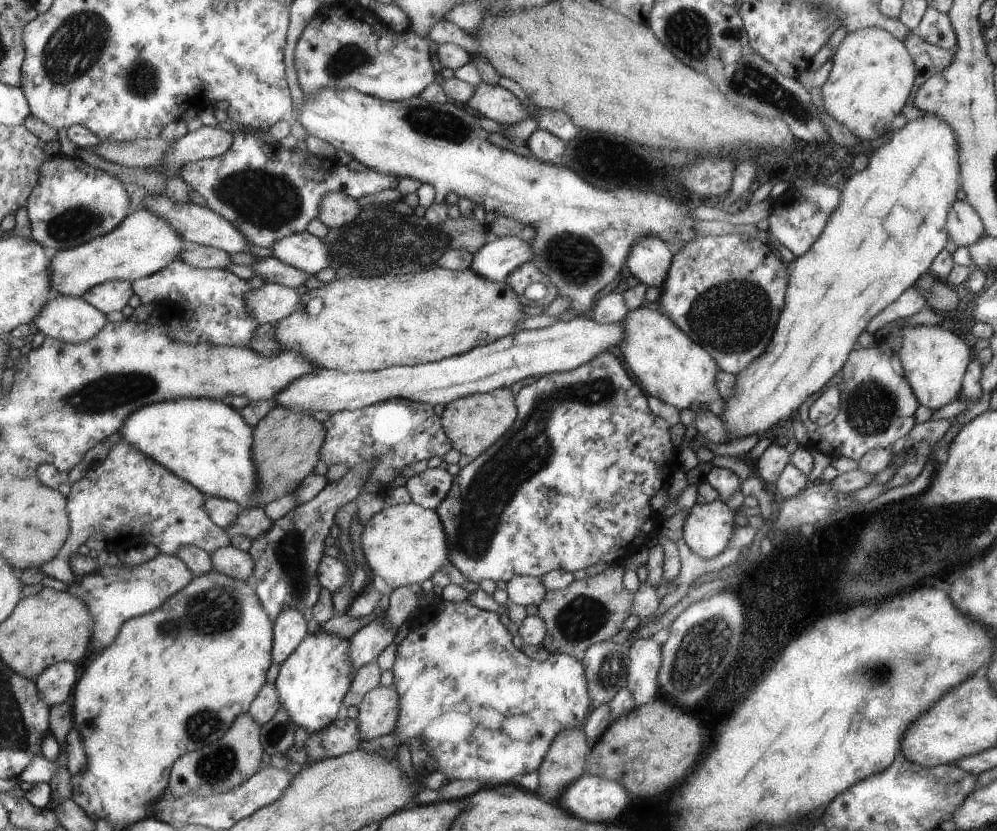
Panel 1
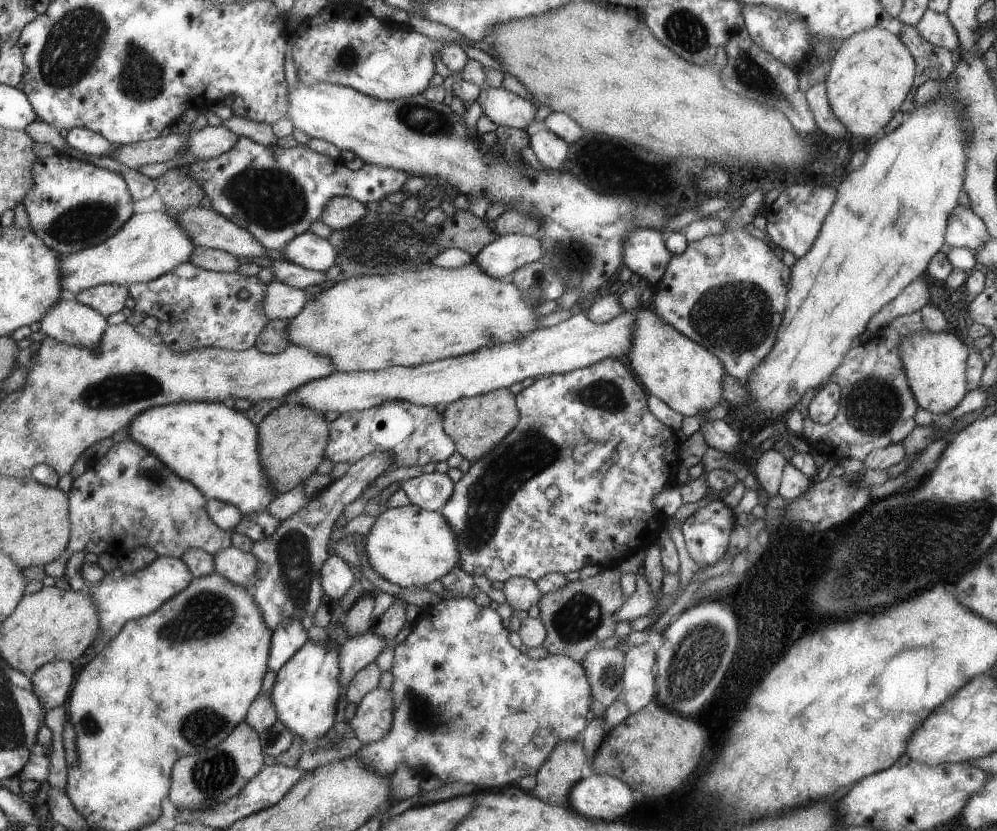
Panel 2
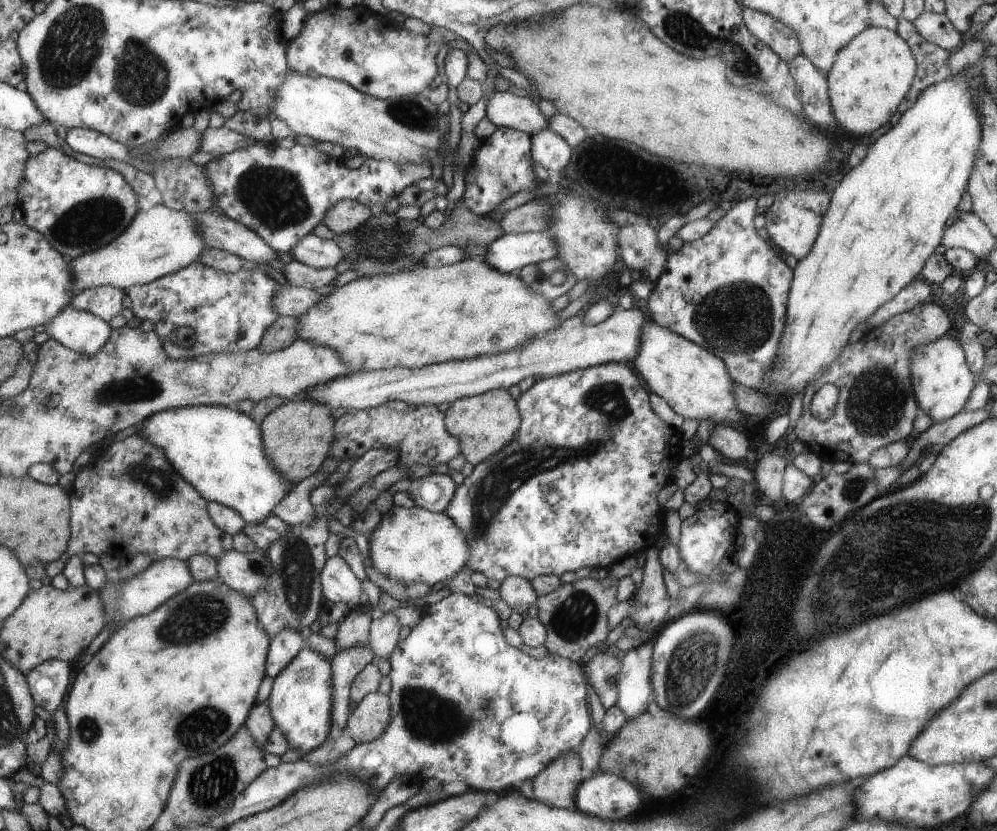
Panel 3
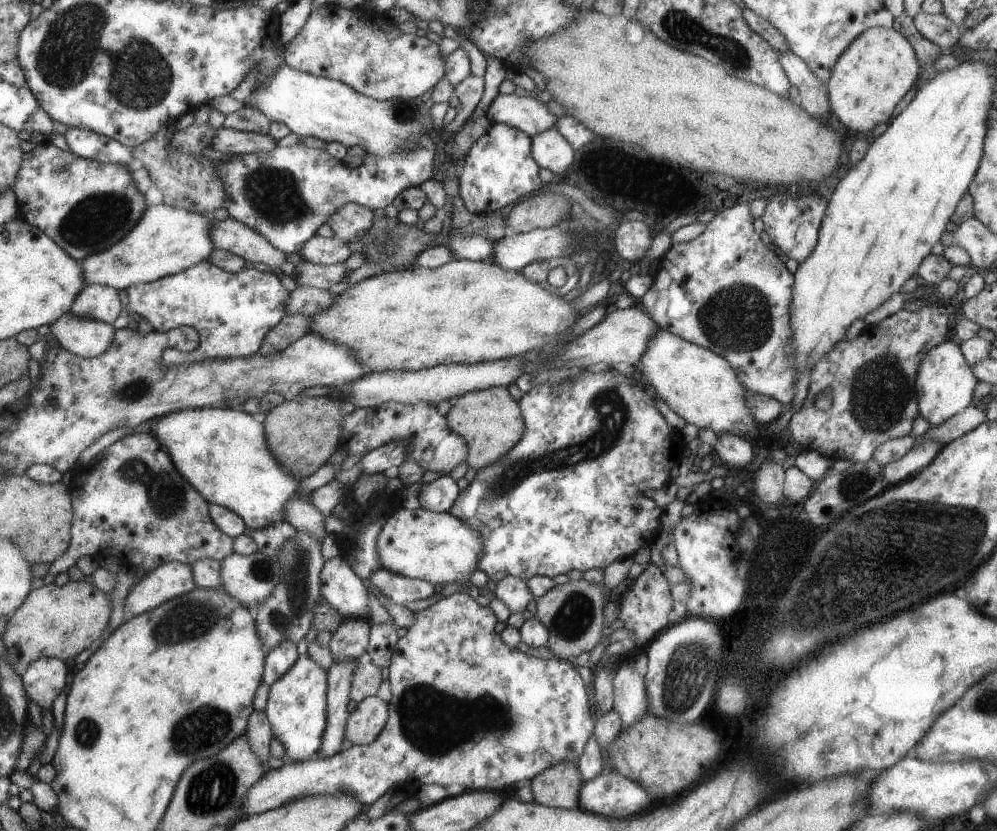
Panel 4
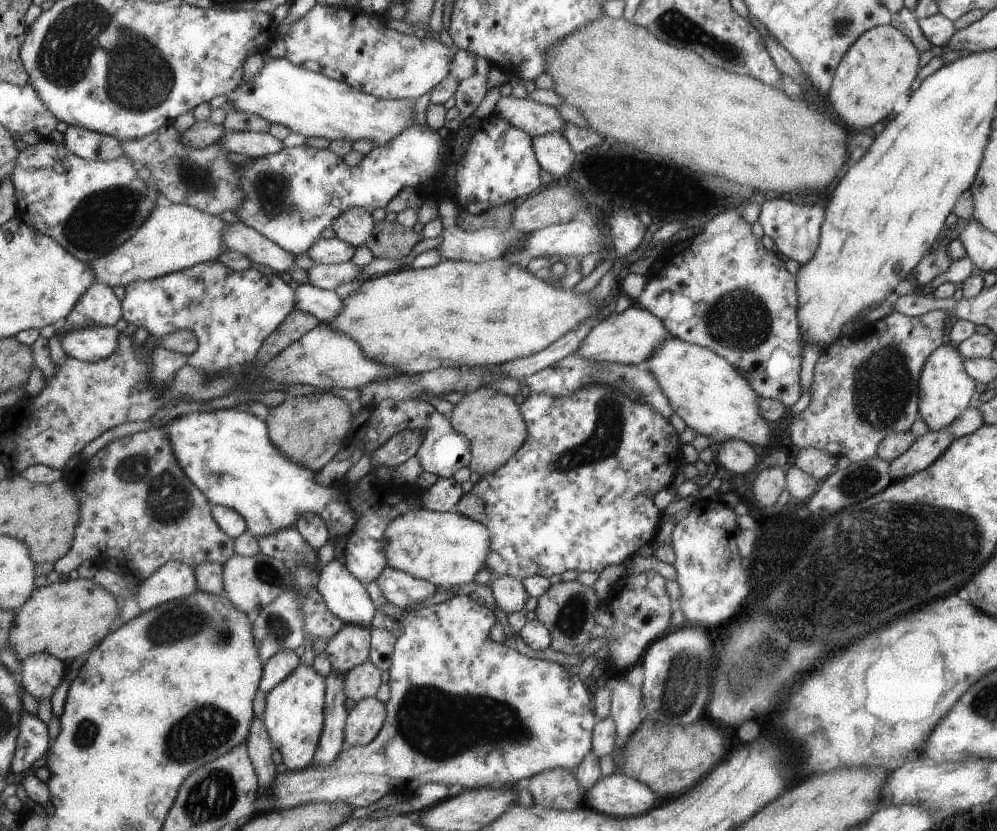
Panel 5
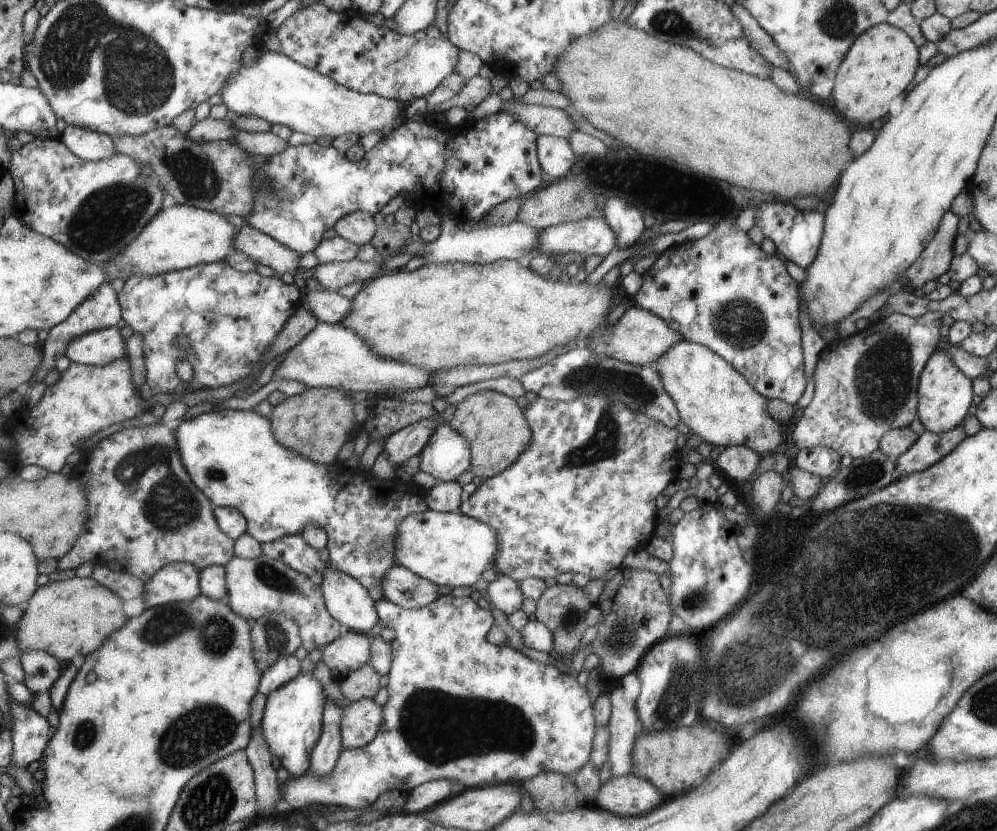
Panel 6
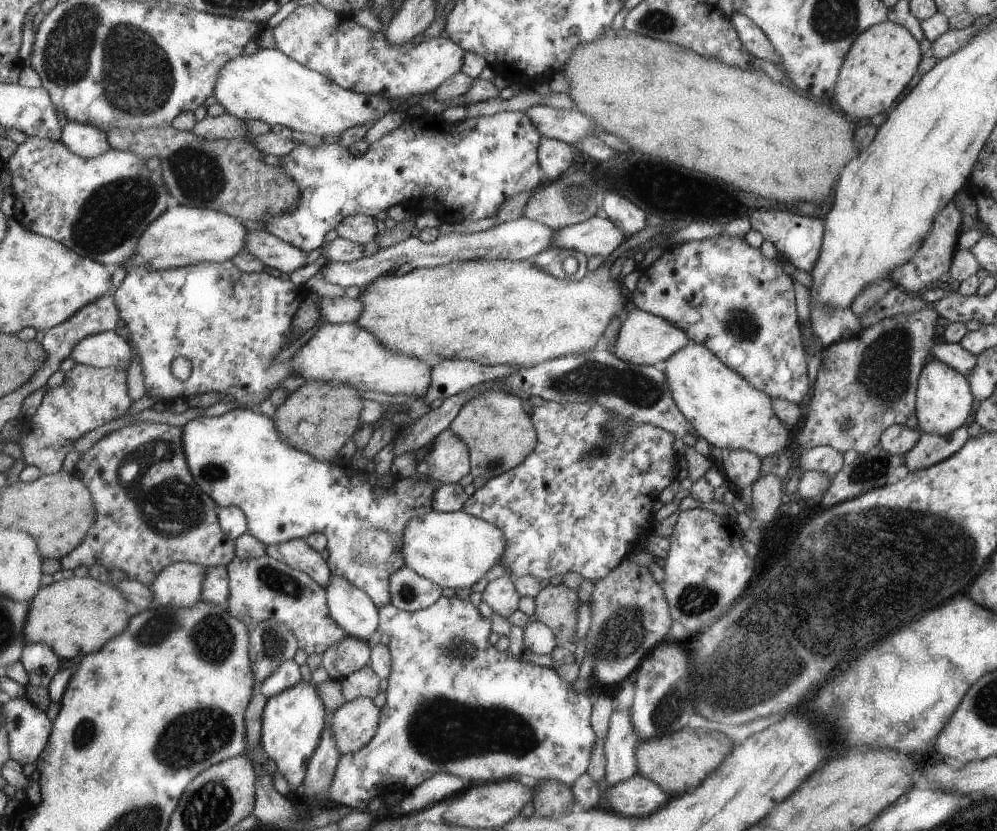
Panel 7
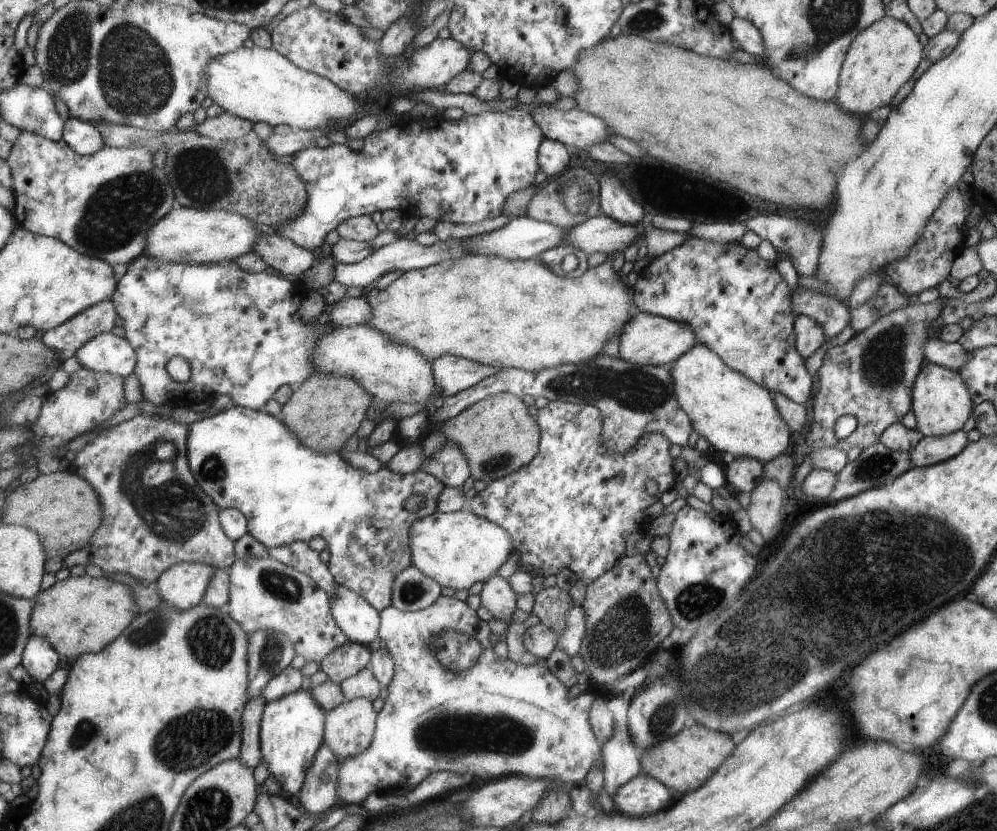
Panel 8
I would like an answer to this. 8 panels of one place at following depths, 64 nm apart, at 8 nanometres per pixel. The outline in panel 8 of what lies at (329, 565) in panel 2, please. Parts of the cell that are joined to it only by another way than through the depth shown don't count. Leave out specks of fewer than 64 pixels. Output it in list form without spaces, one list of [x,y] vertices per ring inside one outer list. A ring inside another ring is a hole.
[[[339,586],[331,598],[332,617],[348,640],[368,645],[379,637],[380,613],[360,594]]]

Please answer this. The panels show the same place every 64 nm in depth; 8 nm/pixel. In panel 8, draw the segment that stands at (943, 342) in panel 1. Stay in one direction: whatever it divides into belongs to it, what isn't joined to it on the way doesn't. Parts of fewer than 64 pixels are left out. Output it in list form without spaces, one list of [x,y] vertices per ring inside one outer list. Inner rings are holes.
[[[926,362],[913,383],[912,408],[916,427],[922,436],[941,436],[961,429],[972,412],[967,384],[957,371]]]

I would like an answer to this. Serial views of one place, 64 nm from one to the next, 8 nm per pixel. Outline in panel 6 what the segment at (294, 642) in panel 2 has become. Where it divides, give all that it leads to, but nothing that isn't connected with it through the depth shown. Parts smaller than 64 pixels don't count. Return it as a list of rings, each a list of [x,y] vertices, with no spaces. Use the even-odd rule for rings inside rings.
[[[293,654],[277,658],[260,673],[258,691],[267,696],[273,690],[281,687],[282,684],[291,680],[300,671],[299,663],[300,660]]]

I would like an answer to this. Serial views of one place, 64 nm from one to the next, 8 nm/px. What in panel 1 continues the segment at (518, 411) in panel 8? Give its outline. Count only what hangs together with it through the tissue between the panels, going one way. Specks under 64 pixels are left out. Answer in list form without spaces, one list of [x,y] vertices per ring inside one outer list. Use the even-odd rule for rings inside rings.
[[[499,387],[486,393],[470,394],[448,402],[440,415],[440,423],[444,426],[444,433],[451,440],[452,448],[473,458],[503,436],[512,426],[517,414],[515,405],[509,387]]]

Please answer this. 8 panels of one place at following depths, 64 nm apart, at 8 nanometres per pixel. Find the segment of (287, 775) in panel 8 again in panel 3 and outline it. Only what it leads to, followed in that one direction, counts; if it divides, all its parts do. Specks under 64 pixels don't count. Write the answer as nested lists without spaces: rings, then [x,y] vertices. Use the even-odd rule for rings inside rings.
[[[306,644],[283,670],[272,678],[272,687],[265,700],[275,728],[287,739],[289,748],[305,754],[319,746],[332,726],[332,658],[322,657]]]

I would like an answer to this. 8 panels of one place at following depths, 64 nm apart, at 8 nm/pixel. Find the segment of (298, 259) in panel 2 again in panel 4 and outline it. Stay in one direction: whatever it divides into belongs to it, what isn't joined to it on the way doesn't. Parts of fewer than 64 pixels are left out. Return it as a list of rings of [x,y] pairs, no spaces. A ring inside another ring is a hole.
[[[315,234],[301,246],[299,256],[305,263],[330,266],[343,263],[350,254],[349,246],[336,237],[324,238]]]

